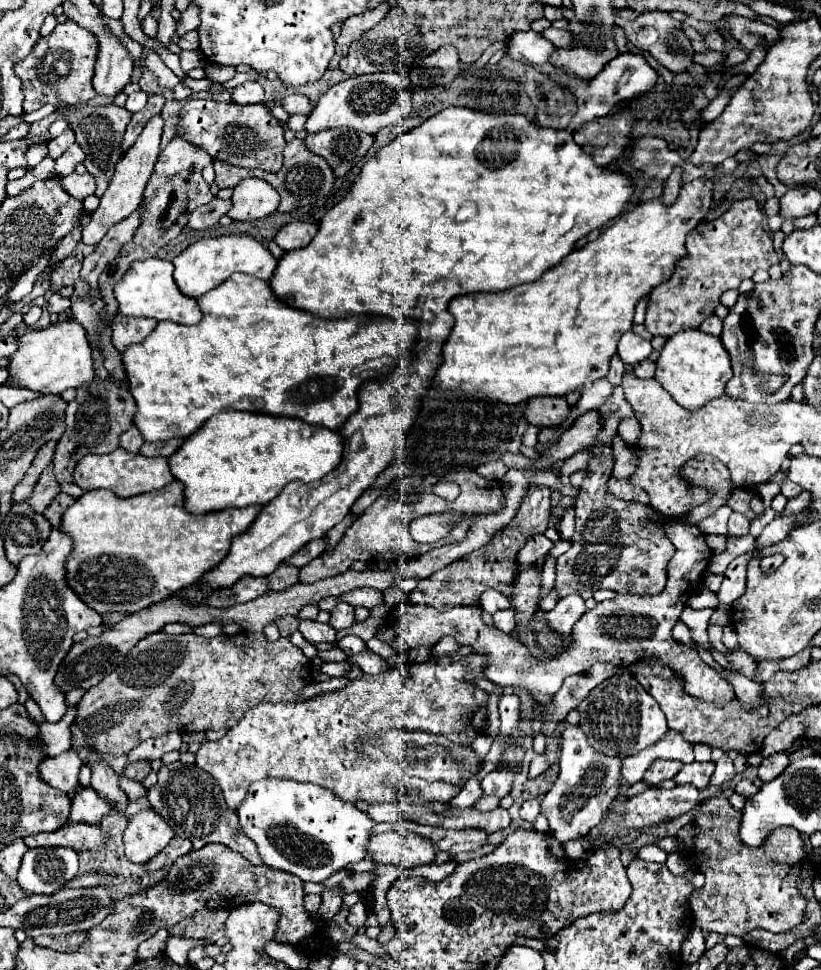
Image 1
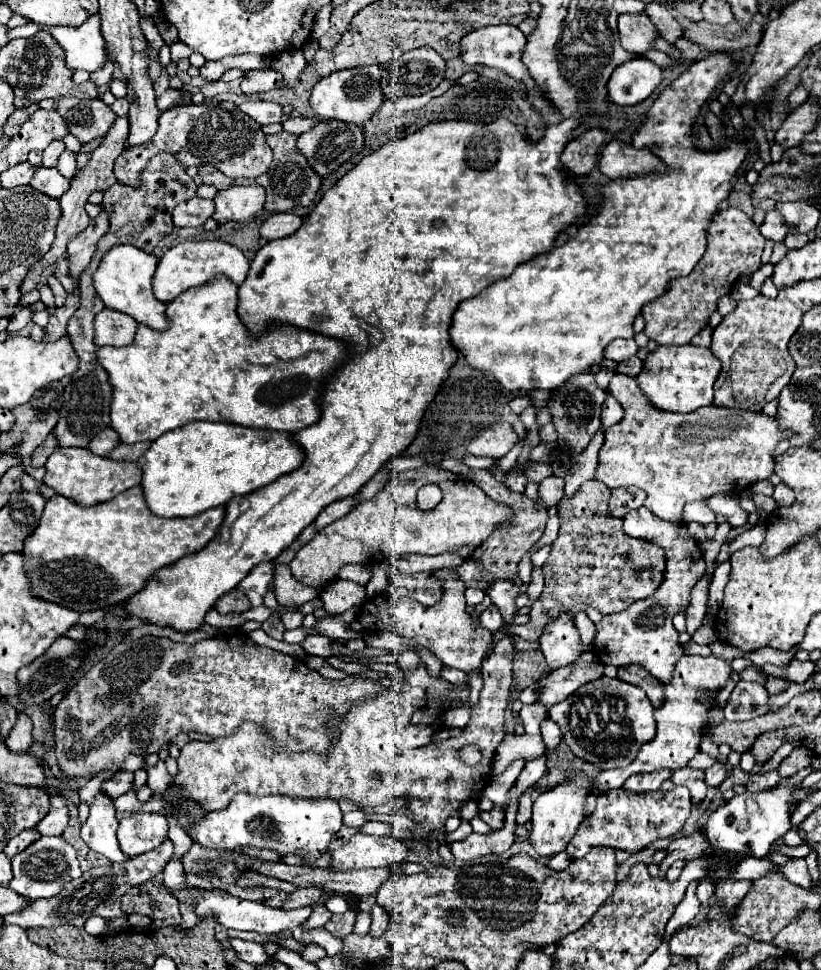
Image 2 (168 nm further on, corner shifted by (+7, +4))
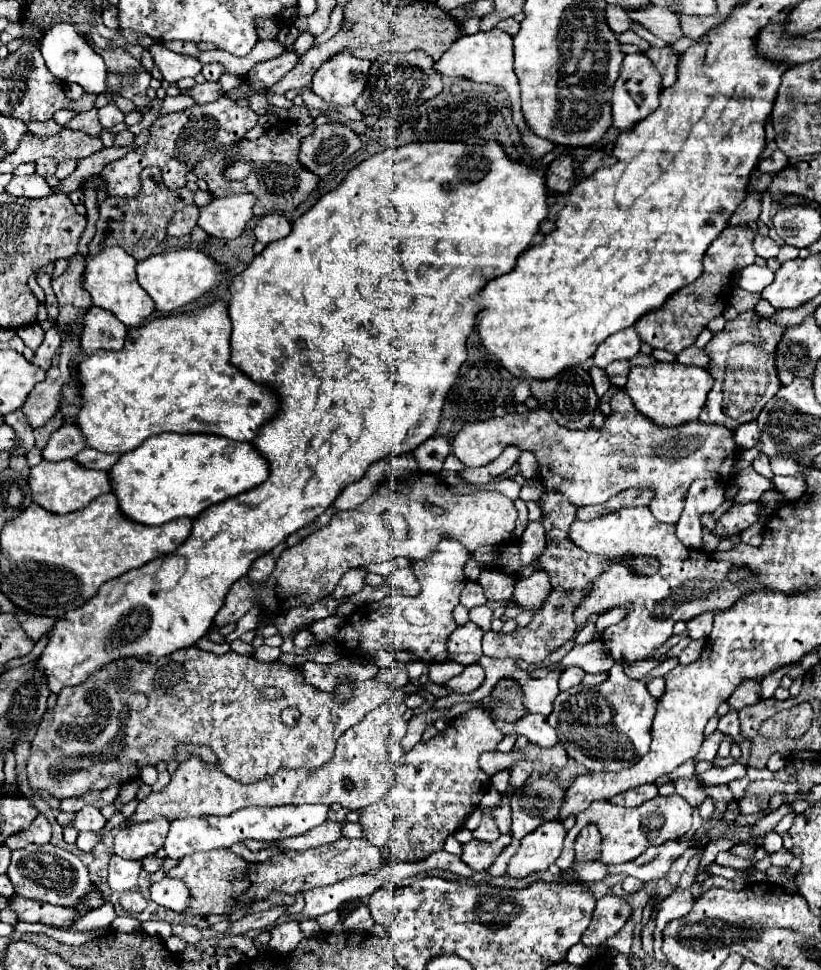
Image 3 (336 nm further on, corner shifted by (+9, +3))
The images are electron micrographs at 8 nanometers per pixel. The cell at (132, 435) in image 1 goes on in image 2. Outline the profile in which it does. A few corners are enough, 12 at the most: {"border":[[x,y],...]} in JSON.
{"border":[[111,427],[99,431],[87,445],[91,453],[107,455],[119,445]]}

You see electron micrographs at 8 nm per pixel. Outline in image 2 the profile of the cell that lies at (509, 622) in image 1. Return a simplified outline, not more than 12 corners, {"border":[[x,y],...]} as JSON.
{"border":[[495,605],[481,613],[479,621],[489,631],[503,627],[501,613]]}

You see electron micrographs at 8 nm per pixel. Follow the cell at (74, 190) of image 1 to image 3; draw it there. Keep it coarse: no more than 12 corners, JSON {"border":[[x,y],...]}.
{"border":[[13,176],[5,192],[45,198],[53,188],[43,176]]}

